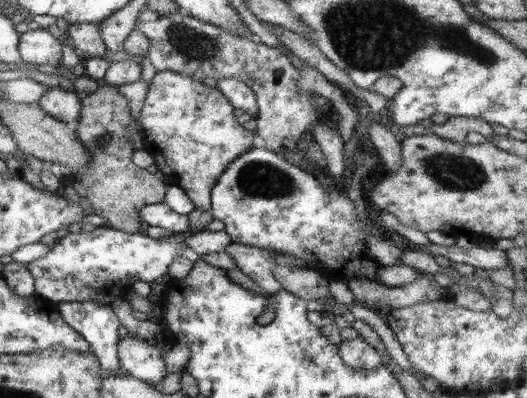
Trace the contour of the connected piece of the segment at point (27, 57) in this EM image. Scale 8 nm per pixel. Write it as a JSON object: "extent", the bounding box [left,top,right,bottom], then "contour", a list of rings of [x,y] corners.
{"extent":[18,30,62,65],"contour":[[[28,30],[21,33],[18,49],[26,63],[36,65],[58,65],[62,61],[62,44],[48,30]]]}

